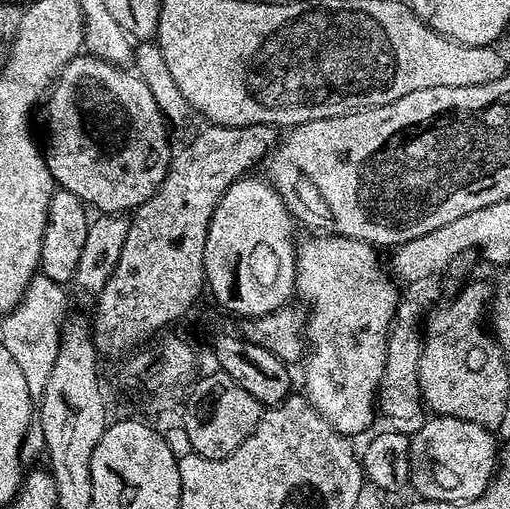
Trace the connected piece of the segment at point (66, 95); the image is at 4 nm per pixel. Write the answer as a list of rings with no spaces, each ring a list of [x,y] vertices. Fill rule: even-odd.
[[[78,54],[57,75],[55,83],[48,89],[44,104],[43,155],[57,188],[67,189],[84,200],[90,209],[101,214],[128,213],[157,193],[171,167],[169,132],[165,129],[167,121],[161,107],[155,102],[155,94],[151,94],[147,82],[143,82],[136,71],[110,64],[97,56]]]

